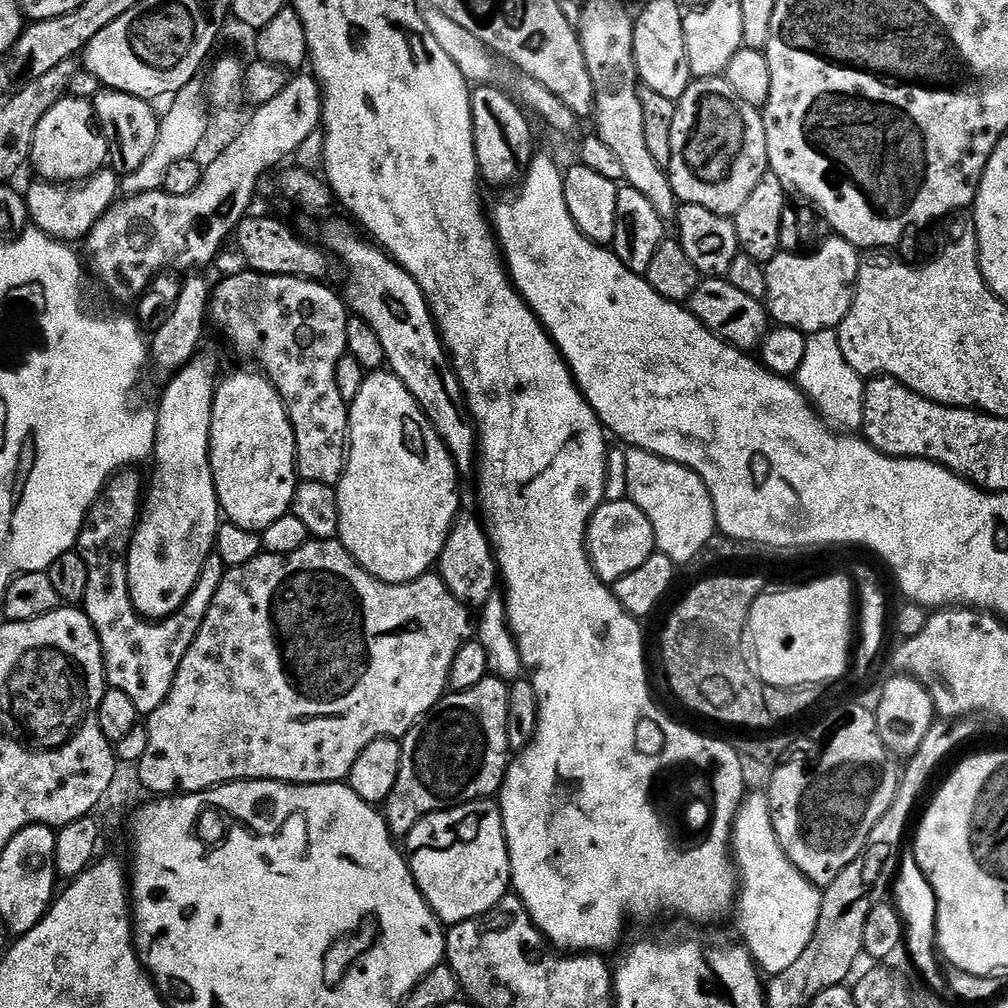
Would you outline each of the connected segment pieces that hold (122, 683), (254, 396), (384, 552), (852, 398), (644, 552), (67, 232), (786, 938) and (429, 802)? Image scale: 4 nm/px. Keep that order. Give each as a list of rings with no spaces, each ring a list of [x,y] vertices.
[[[120,470],[108,481],[84,519],[78,551],[90,574],[82,611],[90,618],[100,639],[107,683],[122,690],[122,694],[134,702],[137,713],[147,714],[166,702],[166,694],[170,694],[170,686],[174,686],[178,666],[182,666],[186,650],[190,650],[198,630],[202,630],[202,622],[206,622],[206,610],[210,610],[210,602],[214,602],[218,586],[222,586],[226,569],[220,556],[209,556],[194,590],[179,610],[159,622],[146,622],[133,606],[128,589],[126,549],[132,543],[142,507],[142,484],[140,488],[140,476],[136,472],[139,471]]]
[[[263,371],[232,372],[216,385],[216,397],[210,422],[210,466],[221,513],[231,523],[251,532],[263,533],[270,522],[289,515],[298,483],[296,435],[284,405],[284,399]]]
[[[388,370],[365,375],[358,398],[350,401],[344,473],[335,485],[338,539],[344,549],[371,576],[387,584],[405,584],[429,575],[437,567],[442,546],[462,508],[460,484],[456,479],[458,473],[452,455],[410,390],[406,390],[403,382]]]
[[[839,331],[814,332],[808,336],[806,358],[802,358],[802,366],[796,371],[794,380],[829,425],[840,430],[863,429],[866,380],[852,369],[850,362],[846,362]]]
[[[627,498],[601,504],[588,523],[588,556],[605,582],[615,582],[630,574],[630,570],[638,570],[638,566],[652,556],[655,548],[656,539],[650,518],[646,518],[646,514],[642,514],[642,510],[638,510],[638,506]]]
[[[112,168],[100,169],[88,180],[73,186],[60,185],[53,181],[34,182],[24,192],[29,221],[47,236],[71,244],[87,239],[102,214],[109,211],[120,194],[120,178]]]
[[[763,791],[747,797],[740,806],[736,822],[732,825],[732,843],[730,851],[738,869],[738,895],[734,905],[734,917],[740,923],[740,932],[744,935],[743,947],[748,949],[752,959],[769,977],[782,974],[782,970],[794,966],[798,958],[802,958],[802,950],[810,946],[810,938],[814,938],[814,930],[818,926],[818,914],[822,910],[822,892],[816,885],[792,865],[790,858],[782,850],[778,838],[774,834],[774,822],[768,809],[768,797]]]
[[[489,674],[470,690],[449,691],[403,736],[398,782],[390,790],[388,812],[383,815],[393,837],[408,837],[430,814],[499,793],[510,763],[506,738],[509,687],[509,681]]]

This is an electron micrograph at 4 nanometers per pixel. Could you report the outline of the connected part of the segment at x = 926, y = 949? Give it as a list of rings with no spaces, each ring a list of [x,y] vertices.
[[[908,854],[899,861],[898,875],[894,880],[894,903],[904,922],[904,935],[906,937],[906,952],[912,955],[920,976],[936,991],[940,998],[949,995],[948,978],[945,969],[940,969],[941,961],[938,959],[938,945],[936,942],[936,895],[922,870],[918,866],[915,855]]]

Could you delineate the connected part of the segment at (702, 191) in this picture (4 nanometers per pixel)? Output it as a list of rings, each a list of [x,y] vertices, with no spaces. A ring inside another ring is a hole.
[[[706,76],[693,79],[688,89],[682,94],[680,100],[675,101],[675,105],[674,126],[670,126],[670,162],[666,171],[668,173],[668,181],[672,183],[672,189],[674,190],[677,201],[680,204],[706,206],[706,210],[714,210],[714,214],[718,214],[719,216],[735,217],[736,212],[742,210],[746,198],[750,198],[750,194],[754,191],[754,186],[758,186],[758,182],[762,182],[764,175],[770,171],[768,155],[766,154],[766,126],[764,125],[761,109],[750,106],[750,102],[745,102],[734,91],[734,86],[730,86],[727,78],[721,78],[719,76]]]

